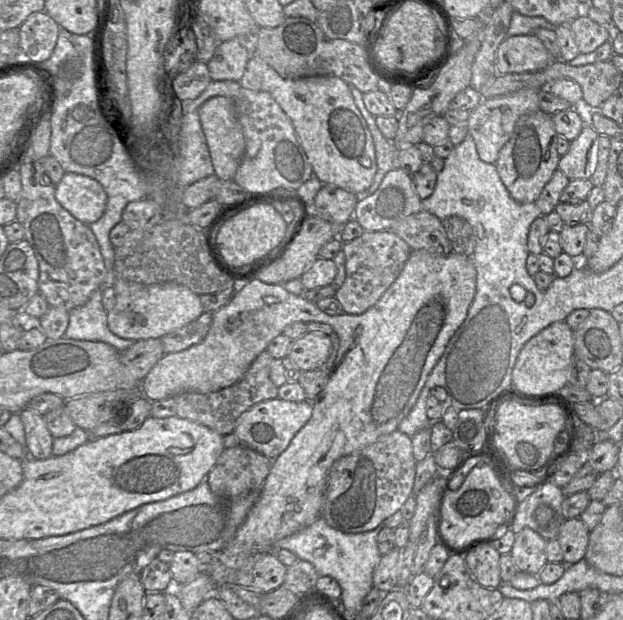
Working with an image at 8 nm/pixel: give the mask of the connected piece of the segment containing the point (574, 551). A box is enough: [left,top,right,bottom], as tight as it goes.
[557,517,589,565]

